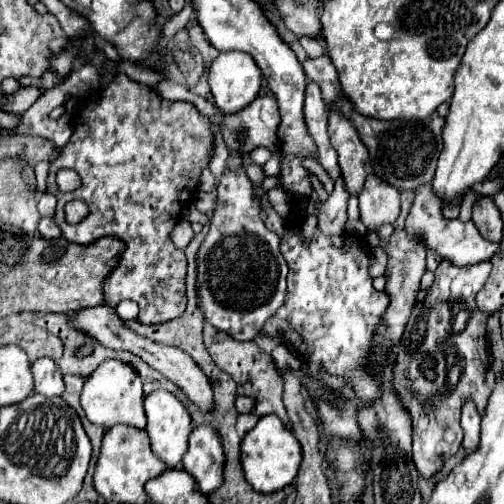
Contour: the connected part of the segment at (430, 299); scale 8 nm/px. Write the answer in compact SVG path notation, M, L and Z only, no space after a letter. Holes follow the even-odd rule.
M442 261L436 275L436 287L428 293L426 301L414 307L406 331L400 339L398 353L396 353L396 367L394 367L394 387L400 393L408 413L412 415L412 461L422 479L430 479L440 469L440 455L450 457L462 445L462 427L460 427L460 413L466 401L474 401L480 415L486 411L488 397L492 389L486 385L486 369L490 365L488 347L486 347L486 313L480 313L474 305L476 293L484 287L488 275L492 271L490 261L482 261L476 265L454 267L448 261ZM446 279L446 287L440 287L440 281ZM426 357L432 357L432 365L422 369Z

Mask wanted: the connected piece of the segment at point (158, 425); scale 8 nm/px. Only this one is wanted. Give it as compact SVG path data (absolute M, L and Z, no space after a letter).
M154 391L146 397L144 401L144 411L146 411L146 433L150 439L150 447L152 453L162 459L168 467L176 467L184 455L184 449L188 445L188 435L192 433L192 421L190 421L190 413L186 411L186 407L168 391Z

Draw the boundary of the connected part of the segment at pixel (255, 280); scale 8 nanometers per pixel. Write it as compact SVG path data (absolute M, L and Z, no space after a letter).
M236 157L228 159L232 169L224 173L216 187L218 199L210 219L210 231L198 249L198 309L214 329L236 341L252 341L262 333L264 323L276 309L284 305L288 263L280 253L280 237L266 229L254 187L238 163Z

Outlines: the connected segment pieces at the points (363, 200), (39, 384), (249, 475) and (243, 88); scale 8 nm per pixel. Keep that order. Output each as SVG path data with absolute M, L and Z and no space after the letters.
M370 175L360 193L360 217L366 227L364 239L376 233L380 225L394 223L400 215L400 191L392 185L384 185L380 177Z
M42 357L32 363L32 375L34 375L34 393L40 393L44 397L56 397L64 393L64 381L58 365Z
M264 415L258 421L258 425L244 435L240 445L240 461L242 461L244 477L258 493L274 493L290 485L296 479L300 459L302 459L300 443L296 441L294 433L276 415Z
M220 53L210 65L208 83L220 113L236 115L258 97L262 73L246 53Z

